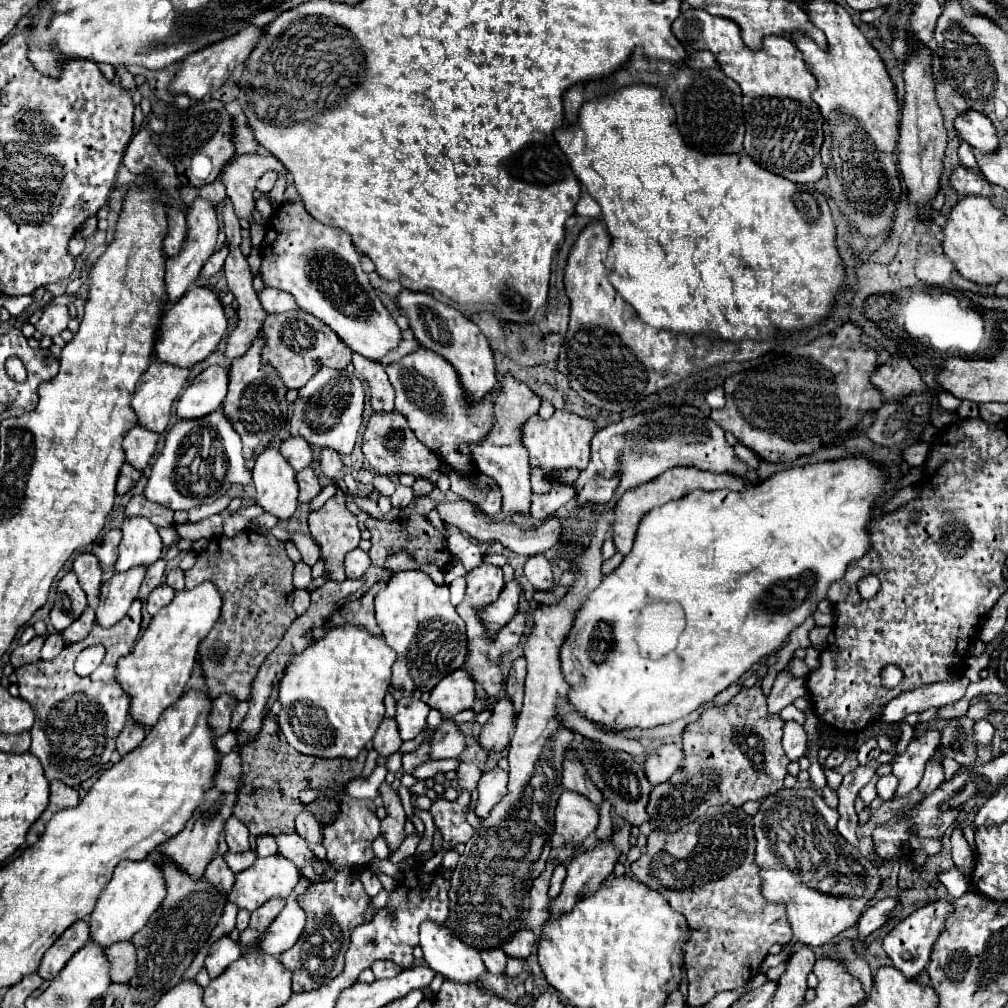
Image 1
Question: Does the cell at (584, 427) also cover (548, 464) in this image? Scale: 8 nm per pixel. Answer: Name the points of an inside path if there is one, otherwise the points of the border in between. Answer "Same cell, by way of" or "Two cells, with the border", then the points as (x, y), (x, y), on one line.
Same cell, by way of (568, 461)

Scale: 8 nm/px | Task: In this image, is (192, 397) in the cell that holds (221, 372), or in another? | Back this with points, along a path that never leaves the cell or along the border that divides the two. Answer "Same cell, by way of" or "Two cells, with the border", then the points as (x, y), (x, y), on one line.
Same cell, by way of (210, 389)

